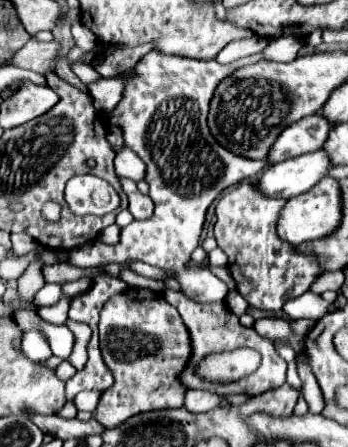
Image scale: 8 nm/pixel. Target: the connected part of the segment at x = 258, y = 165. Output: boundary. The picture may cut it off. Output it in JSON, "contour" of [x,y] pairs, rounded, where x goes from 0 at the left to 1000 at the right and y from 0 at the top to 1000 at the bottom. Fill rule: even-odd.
{"contour":[[[434,114],[394,139],[376,157],[382,177],[359,190],[353,221],[302,262],[313,280],[353,289],[359,324],[417,360],[417,405],[434,418],[428,436],[445,450],[445,477],[422,494],[385,492],[376,503],[353,508],[336,548],[302,548],[290,535],[273,535],[227,557],[204,557],[204,593],[267,597],[411,584],[503,606],[526,655],[555,673],[606,678],[652,664],[652,638],[635,624],[624,624],[601,602],[537,602],[537,584],[572,548],[589,477],[624,436],[698,400],[739,396],[773,369],[767,356],[710,356],[641,333],[595,284],[601,226],[629,181],[675,154],[739,141],[744,132],[750,123],[716,123],[635,145],[618,132],[578,136]]]}

